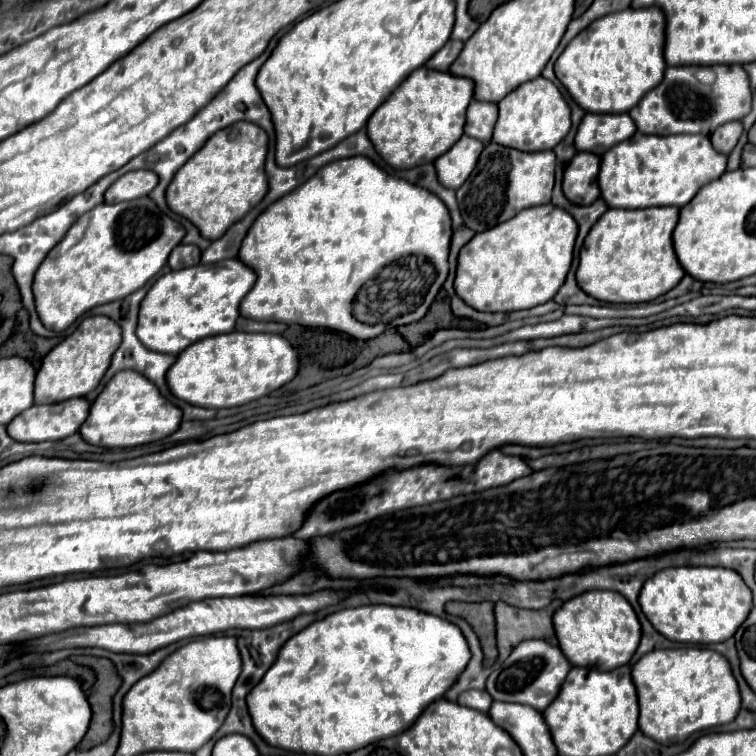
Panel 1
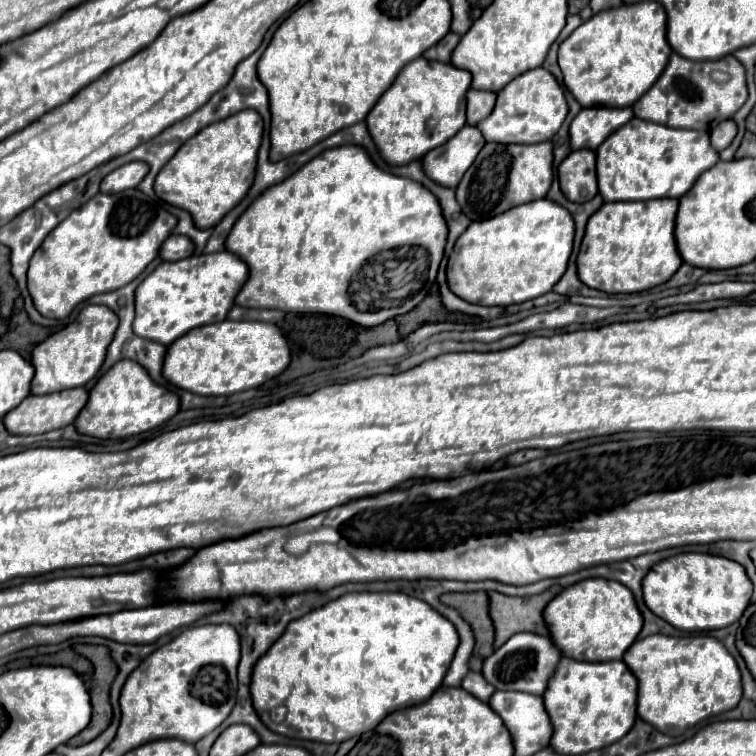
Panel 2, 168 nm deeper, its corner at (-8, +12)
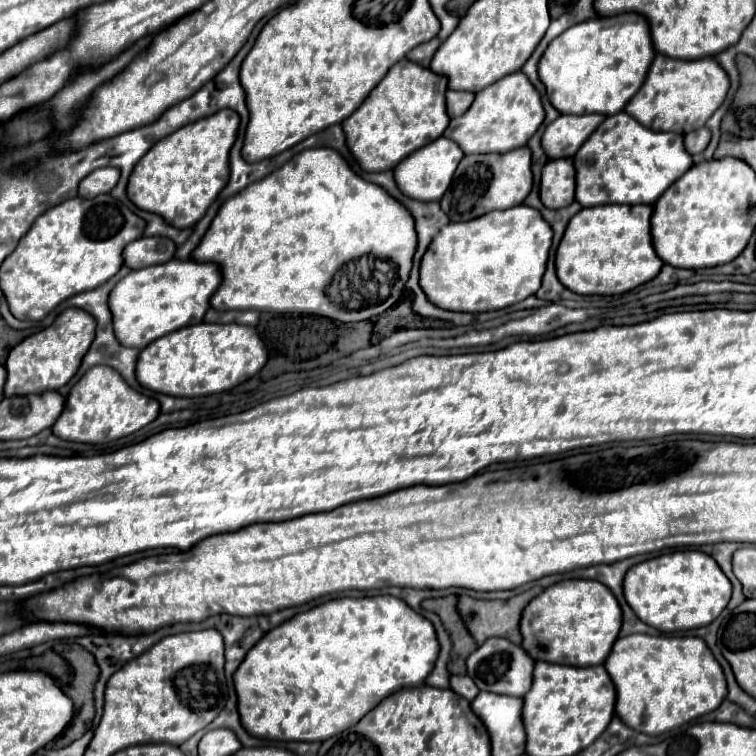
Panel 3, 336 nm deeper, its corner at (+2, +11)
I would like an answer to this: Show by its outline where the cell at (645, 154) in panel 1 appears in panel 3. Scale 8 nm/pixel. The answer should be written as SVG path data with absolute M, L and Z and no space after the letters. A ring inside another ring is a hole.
M620 111L606 117L588 137L574 155L574 165L578 169L576 201L582 203L582 207L596 207L606 203L654 205L658 197L694 165L694 161L684 147L682 135L650 131L634 117Z

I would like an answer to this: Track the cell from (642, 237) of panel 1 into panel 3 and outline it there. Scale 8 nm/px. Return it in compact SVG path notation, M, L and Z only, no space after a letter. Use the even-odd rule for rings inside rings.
M600 205L582 209L570 219L556 253L560 283L580 295L620 295L654 279L664 261L652 247L650 217L650 205Z

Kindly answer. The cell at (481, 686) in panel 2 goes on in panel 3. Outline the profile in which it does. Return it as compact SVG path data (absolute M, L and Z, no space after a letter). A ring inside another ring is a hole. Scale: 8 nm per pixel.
M452 675L450 677L450 689L454 693L458 693L460 697L464 697L466 701L472 701L480 693L480 689L474 685L474 681L468 675Z

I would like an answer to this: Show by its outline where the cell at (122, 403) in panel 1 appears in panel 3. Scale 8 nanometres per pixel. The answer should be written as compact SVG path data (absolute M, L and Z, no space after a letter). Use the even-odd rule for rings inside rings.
M98 365L90 369L72 387L70 395L66 397L66 409L54 423L52 431L56 437L66 441L110 443L142 429L144 425L152 423L158 415L160 403L154 397L142 395L136 389L132 389L116 369L108 365Z

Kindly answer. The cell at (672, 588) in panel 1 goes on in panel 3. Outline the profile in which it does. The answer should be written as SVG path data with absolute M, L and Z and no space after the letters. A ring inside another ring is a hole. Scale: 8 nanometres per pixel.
M674 551L634 565L624 577L624 597L646 625L664 633L710 625L728 605L732 585L718 563L702 551Z

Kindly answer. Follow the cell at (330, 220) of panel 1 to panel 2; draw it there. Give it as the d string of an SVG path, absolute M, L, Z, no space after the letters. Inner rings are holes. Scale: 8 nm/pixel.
M360 146L328 148L288 180L262 192L234 222L224 248L248 266L248 280L234 302L246 308L332 314L366 328L378 326L410 312L428 294L444 256L446 234L440 204L424 186L380 170Z

